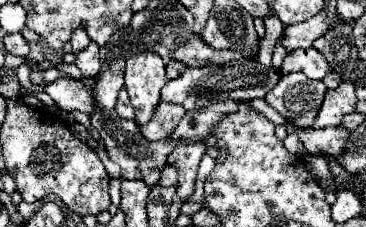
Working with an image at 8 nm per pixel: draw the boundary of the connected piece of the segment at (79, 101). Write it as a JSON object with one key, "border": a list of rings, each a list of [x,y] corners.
{"border":[[[59,78],[55,82],[51,82],[49,86],[45,86],[45,92],[53,98],[53,102],[61,108],[61,110],[81,110],[91,114],[95,110],[95,102],[93,102],[93,90],[85,84],[81,84],[79,80],[69,80],[69,78]]]}

